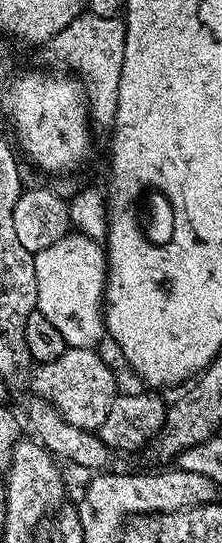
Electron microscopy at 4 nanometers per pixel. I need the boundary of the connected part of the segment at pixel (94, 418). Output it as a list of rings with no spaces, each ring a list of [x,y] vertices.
[[[67,347],[54,361],[39,363],[34,369],[34,393],[39,400],[47,400],[72,426],[94,432],[112,406],[119,389],[112,371],[98,357],[94,348]]]

